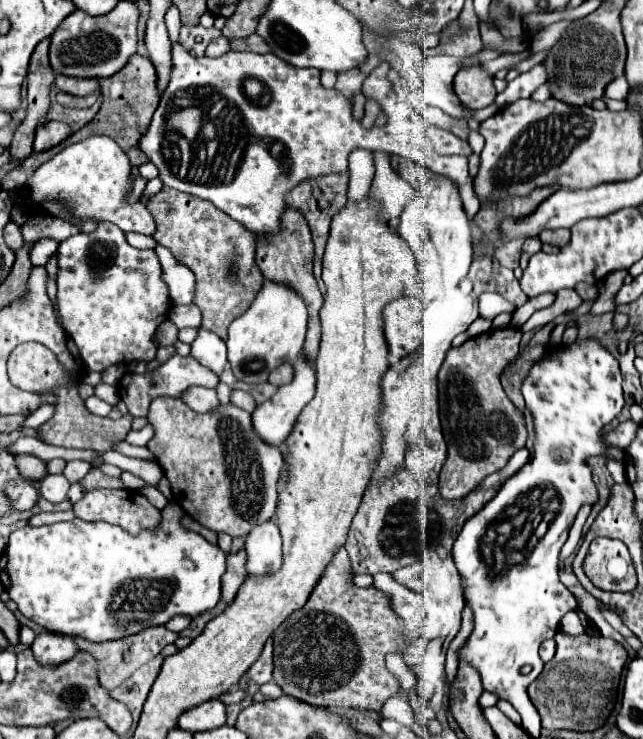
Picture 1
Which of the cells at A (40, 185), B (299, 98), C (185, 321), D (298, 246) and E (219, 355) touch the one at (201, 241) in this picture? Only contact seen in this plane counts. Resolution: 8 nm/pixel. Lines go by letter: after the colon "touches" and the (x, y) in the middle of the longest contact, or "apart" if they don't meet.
A: touches (153, 219)
B: touches (215, 207)
C: touches (200, 311)
D: touches (256, 263)
E: touches (212, 332)

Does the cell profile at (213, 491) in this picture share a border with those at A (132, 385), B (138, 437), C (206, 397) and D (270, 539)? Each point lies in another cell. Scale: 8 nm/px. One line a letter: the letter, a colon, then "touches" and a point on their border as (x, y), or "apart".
A: touches (160, 396)
B: touches (152, 433)
C: touches (194, 409)
D: touches (257, 524)

